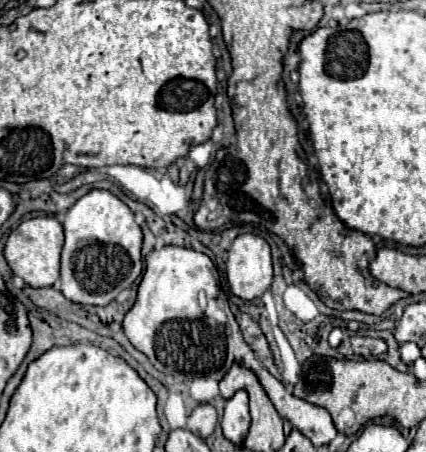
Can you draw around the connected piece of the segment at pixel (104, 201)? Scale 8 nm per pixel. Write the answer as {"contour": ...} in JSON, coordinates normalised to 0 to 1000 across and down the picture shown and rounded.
{"contour":[[[211,420],[207,429],[197,429],[169,460],[160,460],[146,500],[150,500],[150,544],[146,544],[146,593],[141,593],[141,646],[160,664],[178,673],[249,677],[286,642],[305,637],[319,624],[319,615],[333,606],[333,575],[329,575],[333,509],[315,491],[310,465],[263,425]]]}

